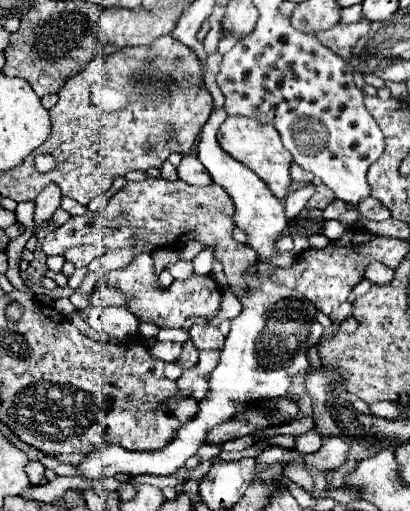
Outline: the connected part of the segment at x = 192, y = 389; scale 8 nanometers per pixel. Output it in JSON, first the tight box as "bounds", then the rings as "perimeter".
{"bounds":[178,366,210,400],"perimeter":[[[192,366],[192,368],[186,368],[178,378],[178,388],[182,390],[182,396],[192,396],[196,400],[202,400],[208,392],[208,382],[210,382],[210,376],[208,374],[200,376],[196,372],[196,366]]]}

